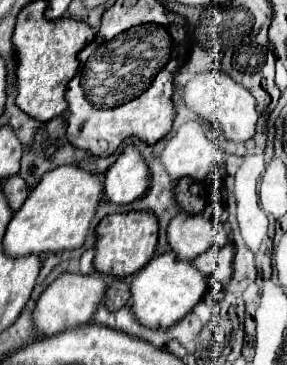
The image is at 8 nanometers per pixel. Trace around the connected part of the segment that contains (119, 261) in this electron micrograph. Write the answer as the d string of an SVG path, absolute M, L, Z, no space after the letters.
M128 212L128 214L110 214L100 220L96 226L96 256L94 268L100 274L112 276L132 276L152 258L158 242L158 220L152 212Z

